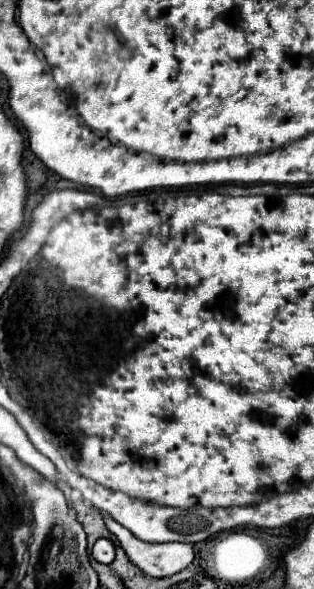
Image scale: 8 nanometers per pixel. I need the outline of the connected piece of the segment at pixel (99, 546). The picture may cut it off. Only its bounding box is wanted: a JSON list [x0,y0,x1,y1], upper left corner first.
[92,539,114,565]

